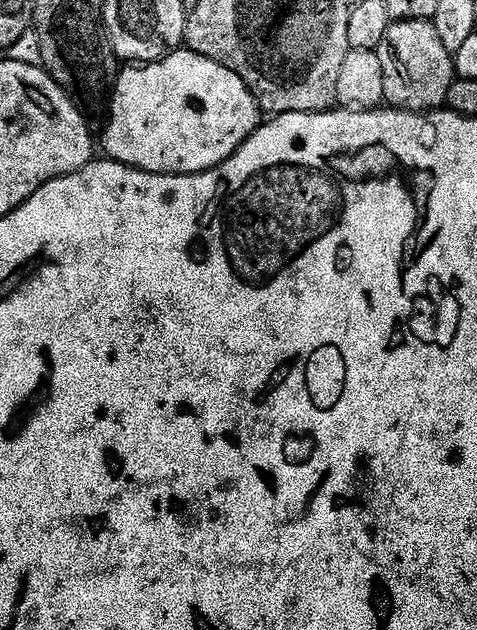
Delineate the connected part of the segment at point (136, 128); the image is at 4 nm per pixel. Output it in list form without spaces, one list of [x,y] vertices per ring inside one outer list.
[[[172,50],[163,58],[143,66],[128,66],[116,77],[116,86],[112,89],[110,97],[110,111],[107,113],[106,121],[108,125],[104,128],[104,152],[103,155],[109,160],[116,160],[120,164],[127,164],[130,168],[141,168],[144,172],[154,174],[164,174],[166,176],[193,176],[196,172],[209,172],[211,168],[218,168],[222,161],[230,158],[240,149],[249,136],[260,127],[262,123],[262,113],[257,106],[256,100],[250,94],[246,82],[234,74],[234,70],[226,70],[218,62],[210,58],[198,55],[197,52],[187,50]]]

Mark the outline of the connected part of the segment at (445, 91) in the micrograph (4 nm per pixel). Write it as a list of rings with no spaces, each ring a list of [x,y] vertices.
[[[431,20],[395,21],[386,30],[386,38],[382,38],[378,51],[382,62],[384,104],[387,107],[398,108],[402,112],[435,112],[447,105],[450,86],[458,78],[456,62],[453,53],[446,50],[442,37]]]

